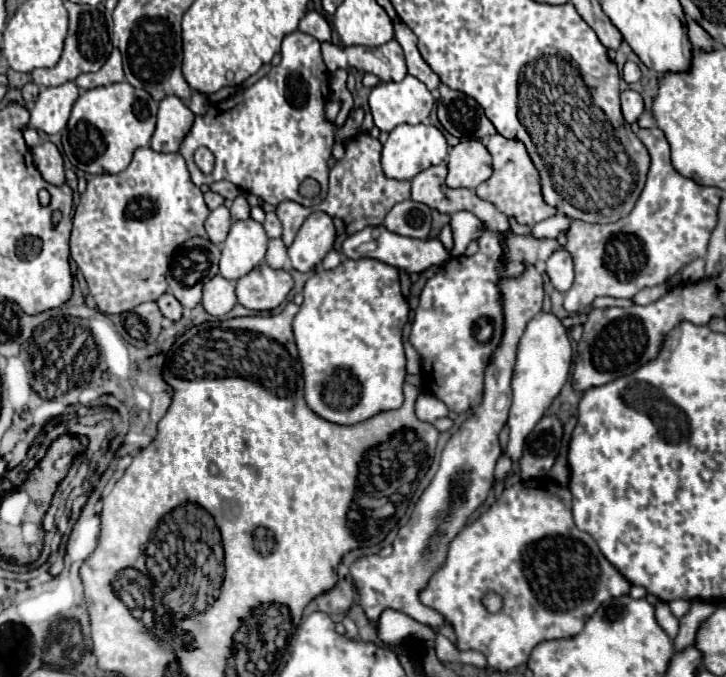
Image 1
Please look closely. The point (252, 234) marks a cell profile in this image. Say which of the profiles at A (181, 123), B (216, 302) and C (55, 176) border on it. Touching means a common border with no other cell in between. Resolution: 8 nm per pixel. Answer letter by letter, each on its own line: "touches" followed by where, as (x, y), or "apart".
A: apart
B: touches (226, 278)
C: apart

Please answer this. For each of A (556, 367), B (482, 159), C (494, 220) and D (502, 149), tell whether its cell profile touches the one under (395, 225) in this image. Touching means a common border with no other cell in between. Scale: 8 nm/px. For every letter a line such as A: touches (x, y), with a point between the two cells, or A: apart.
A: apart
B: apart
C: touches (421, 202)
D: apart

